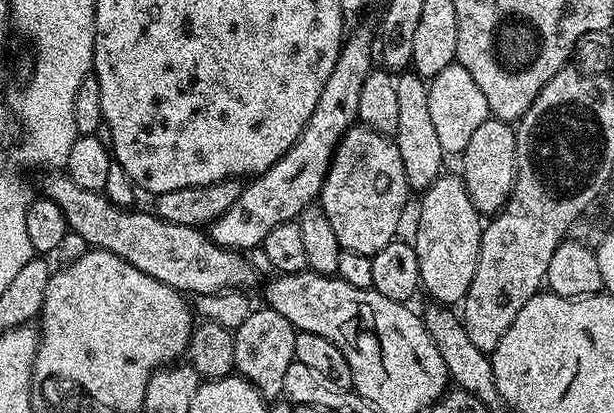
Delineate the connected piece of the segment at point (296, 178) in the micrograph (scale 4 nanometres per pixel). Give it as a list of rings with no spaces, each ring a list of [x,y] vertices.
[[[357,28],[352,32],[353,29],[344,37],[335,70],[331,70],[331,78],[327,78],[327,86],[323,86],[323,94],[319,94],[319,103],[311,113],[311,118],[307,118],[303,134],[299,134],[291,150],[287,150],[287,154],[283,154],[275,166],[246,183],[235,206],[213,221],[208,229],[207,235],[220,248],[260,249],[261,243],[271,230],[275,230],[275,226],[296,220],[303,209],[320,197],[321,187],[327,170],[333,165],[333,155],[339,142],[358,123],[359,94],[363,91],[363,81],[375,68],[374,29],[372,32],[369,28]]]

